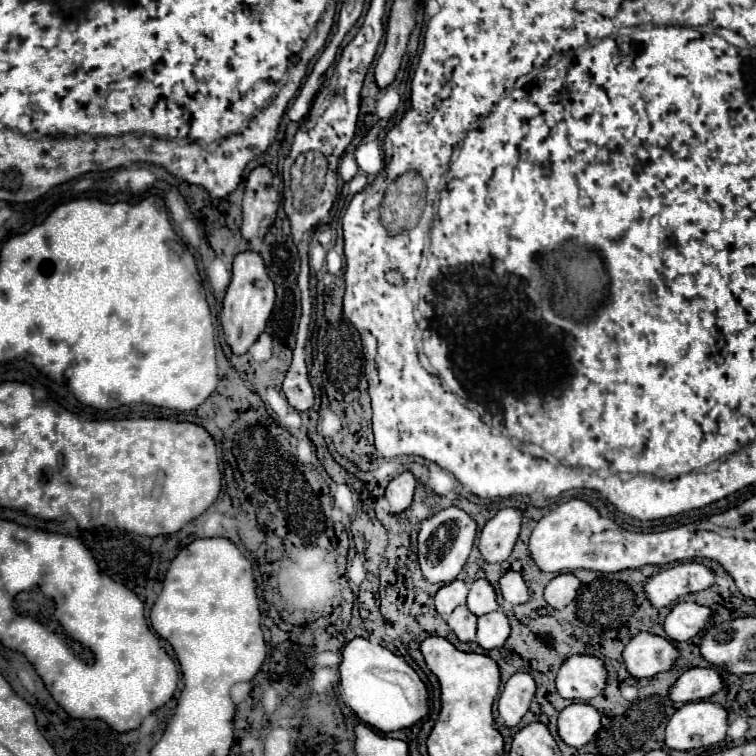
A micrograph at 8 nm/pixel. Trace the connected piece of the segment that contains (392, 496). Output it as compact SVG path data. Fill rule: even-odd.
M404 470L402 474L398 474L386 488L386 500L390 504L390 512L398 514L406 510L412 504L414 488L416 488L416 478L410 470Z

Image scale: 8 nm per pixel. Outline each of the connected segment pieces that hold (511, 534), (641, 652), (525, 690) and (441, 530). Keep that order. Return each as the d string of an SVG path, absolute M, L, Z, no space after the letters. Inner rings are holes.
M502 508L494 518L486 522L480 532L480 552L486 562L504 562L520 534L522 526L522 510L518 508Z
M640 632L624 648L624 664L634 678L650 678L670 670L680 650L672 640L650 632Z
M516 672L500 692L498 712L506 726L516 726L522 716L528 712L528 706L534 698L536 682L530 672Z
M458 506L444 508L438 514L434 514L432 518L426 518L420 524L418 562L420 562L422 574L428 582L448 584L460 574L466 558L470 556L470 550L472 550L472 544L474 544L474 538L476 538L476 528L478 528L476 520Z

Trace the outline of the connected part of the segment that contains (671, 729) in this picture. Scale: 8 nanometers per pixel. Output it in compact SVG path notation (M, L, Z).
M710 700L688 702L674 712L666 726L666 746L692 750L722 742L728 732L728 712Z

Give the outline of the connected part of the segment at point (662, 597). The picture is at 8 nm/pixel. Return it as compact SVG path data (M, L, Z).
M682 562L652 576L644 586L652 606L664 608L680 596L706 590L714 584L716 574L698 562Z

